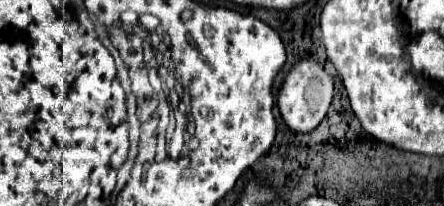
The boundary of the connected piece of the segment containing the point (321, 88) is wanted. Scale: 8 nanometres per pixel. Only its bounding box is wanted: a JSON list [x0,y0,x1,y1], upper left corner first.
[277,59,333,133]

